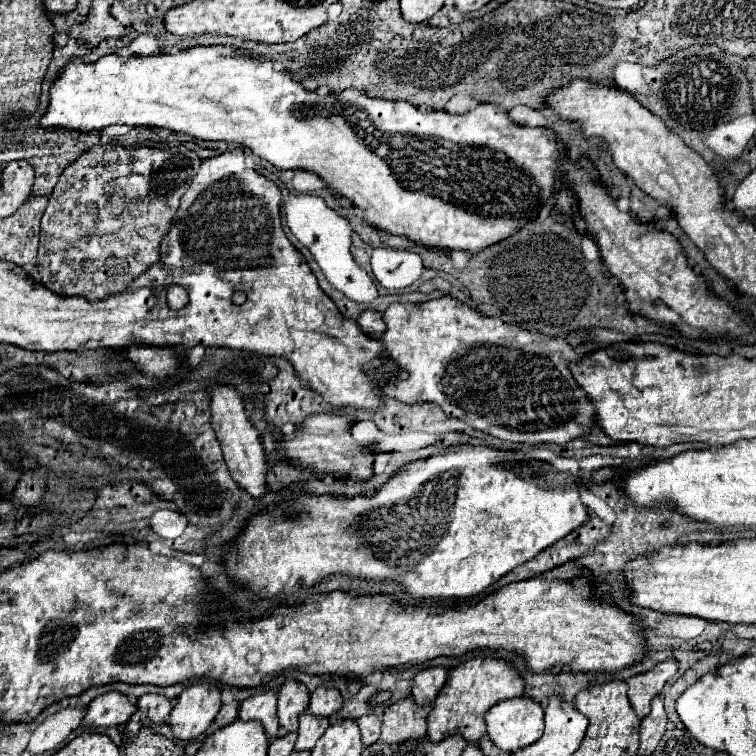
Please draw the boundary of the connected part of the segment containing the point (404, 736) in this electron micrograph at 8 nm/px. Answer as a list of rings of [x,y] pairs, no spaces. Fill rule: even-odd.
[[[403,698],[391,704],[383,714],[381,740],[385,744],[399,744],[405,740],[417,740],[427,736],[427,716],[431,704],[419,706],[413,698]]]

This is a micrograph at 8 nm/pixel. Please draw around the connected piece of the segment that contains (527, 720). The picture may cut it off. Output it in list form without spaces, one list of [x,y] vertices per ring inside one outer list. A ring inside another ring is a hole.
[[[519,696],[497,702],[487,714],[487,736],[505,752],[515,752],[537,742],[543,734],[543,708],[539,702]]]

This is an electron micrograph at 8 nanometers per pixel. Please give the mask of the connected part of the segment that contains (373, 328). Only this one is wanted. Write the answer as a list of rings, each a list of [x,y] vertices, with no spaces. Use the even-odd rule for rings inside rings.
[[[365,310],[365,312],[361,312],[359,318],[357,318],[357,324],[361,326],[361,330],[363,330],[369,338],[377,338],[377,340],[379,340],[379,338],[383,336],[383,332],[385,332],[385,322],[383,322],[381,314],[375,312],[375,310]]]

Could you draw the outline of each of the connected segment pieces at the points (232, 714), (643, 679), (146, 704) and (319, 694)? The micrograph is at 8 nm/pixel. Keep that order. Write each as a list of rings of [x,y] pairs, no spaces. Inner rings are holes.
[[[231,702],[231,704],[223,704],[217,718],[215,718],[215,726],[223,728],[227,724],[231,724],[233,720],[237,720],[237,710],[239,710],[239,702]]]
[[[673,658],[663,660],[661,664],[657,664],[655,668],[639,674],[639,676],[631,676],[627,680],[629,684],[629,702],[633,706],[633,710],[637,712],[639,718],[645,718],[649,714],[649,706],[651,706],[651,698],[661,694],[665,682],[675,676],[677,672],[677,662]]]
[[[143,694],[139,700],[137,700],[137,708],[155,724],[161,724],[167,720],[171,708],[173,708],[173,702],[165,696],[159,696],[159,694]]]
[[[317,686],[313,692],[311,692],[311,704],[309,704],[309,710],[317,716],[333,716],[343,704],[343,698],[339,694],[337,688],[327,688],[327,686]]]

